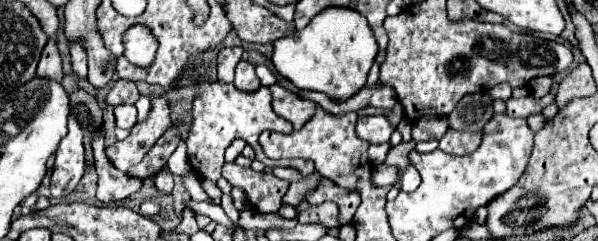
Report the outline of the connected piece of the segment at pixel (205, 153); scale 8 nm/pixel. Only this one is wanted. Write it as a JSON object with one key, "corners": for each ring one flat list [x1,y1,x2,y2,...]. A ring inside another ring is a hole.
{"corners":[[200,83,198,87,200,87,200,95,192,103,194,123,188,133,186,145,188,145,188,161,200,177,210,179,212,183,216,183,220,179,224,151,234,139,244,139,248,145,252,145,255,159,268,167,292,167,292,169,300,171,302,177,308,177,314,173,312,161,302,158,271,160,262,151,260,143,258,143,258,137,262,131,270,129,276,133,292,133,292,125,272,111,272,95,266,87,260,87,254,93,238,93,238,89,234,89,234,85,222,85,222,83]]}

